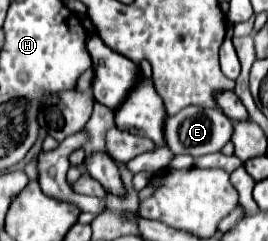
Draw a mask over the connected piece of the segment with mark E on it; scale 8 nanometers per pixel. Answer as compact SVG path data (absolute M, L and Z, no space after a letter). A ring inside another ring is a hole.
M188 106L180 110L176 116L166 118L166 146L174 154L192 154L192 156L204 156L212 152L220 152L226 142L230 142L234 132L234 122L222 114L222 110L212 108L200 108L200 106Z

